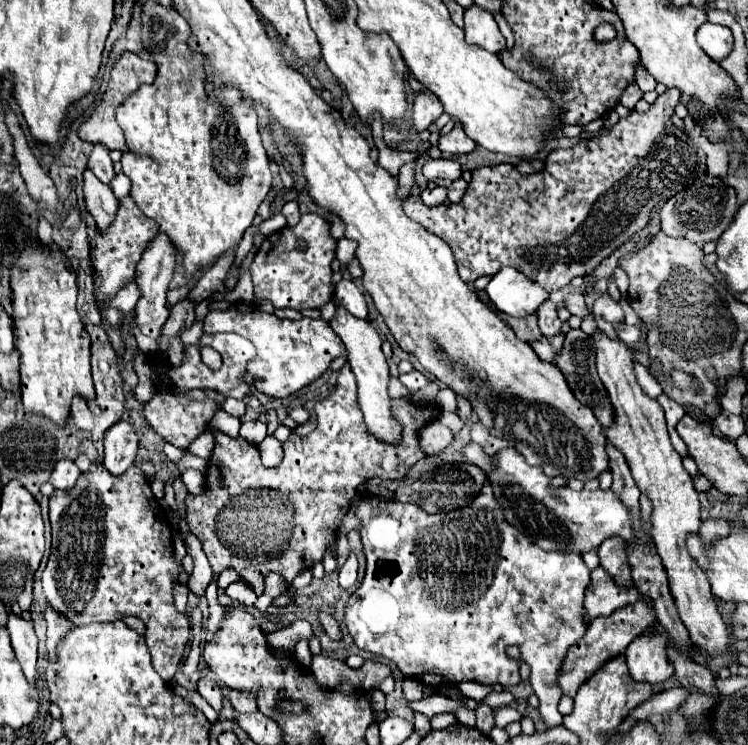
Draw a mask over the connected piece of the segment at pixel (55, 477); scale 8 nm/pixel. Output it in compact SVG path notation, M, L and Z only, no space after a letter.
M62 459L56 463L54 473L50 477L50 483L54 489L72 489L80 477L80 469L70 459Z

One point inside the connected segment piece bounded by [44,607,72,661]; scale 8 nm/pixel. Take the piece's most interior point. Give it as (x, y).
(58, 626)

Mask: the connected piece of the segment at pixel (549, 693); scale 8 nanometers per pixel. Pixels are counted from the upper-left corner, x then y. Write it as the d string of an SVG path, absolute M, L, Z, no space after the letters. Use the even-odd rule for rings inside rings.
M486 485L476 503L470 503L464 509L458 511L450 511L450 513L438 513L438 515L430 515L424 509L418 509L418 505L414 503L400 503L400 501L382 501L378 497L366 495L364 501L358 505L356 509L356 517L360 521L360 537L362 537L362 545L364 545L364 555L368 561L366 567L366 577L362 581L362 585L352 593L348 605L346 605L346 627L354 639L354 643L358 645L358 649L364 649L368 653L386 657L396 661L396 665L400 667L400 671L404 675L416 675L416 679L420 679L424 685L428 687L440 687L440 685L458 685L462 681L472 681L478 679L484 685L494 685L494 683L502 683L502 685L516 685L520 681L520 673L518 673L518 663L526 661L532 669L530 673L530 683L534 693L538 695L539 711L542 715L542 721L546 723L548 729L562 725L562 713L558 711L558 701L562 697L560 687L556 685L556 675L560 671L560 665L564 661L566 651L570 649L570 645L574 645L582 633L586 631L586 623L582 617L582 605L584 605L584 591L588 587L590 581L590 571L584 565L582 557L576 553L556 553L556 551L542 551L538 545L530 543L526 535L518 533L512 525L508 525L502 517L502 509L498 507L492 489ZM510 645L518 645L520 647L520 659L512 659L506 653L506 647Z

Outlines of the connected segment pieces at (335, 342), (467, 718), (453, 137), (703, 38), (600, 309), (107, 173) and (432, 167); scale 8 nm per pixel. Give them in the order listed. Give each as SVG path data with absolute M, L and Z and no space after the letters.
M240 303L230 305L226 311L210 311L204 319L204 331L232 331L252 341L256 347L256 357L250 361L248 373L254 377L254 387L270 397L288 397L300 391L302 387L316 381L324 373L324 369L328 369L332 359L340 355L346 357L342 339L330 329L324 319L278 319L276 315L262 313L256 305Z
M461 707L459 709L454 709L452 711L458 720L458 722L462 723L462 725L466 725L469 727L476 726L476 711L470 710L466 707Z
M456 123L450 133L440 135L440 139L438 139L438 149L448 155L466 155L466 153L474 151L474 147L476 147L476 143L470 137L466 137L460 123Z
M706 21L698 29L698 45L714 61L720 63L732 51L732 31L728 27L724 27L724 25L714 25L714 23Z
M609 294L597 299L593 305L595 316L601 317L611 324L625 321L625 315L619 302L615 302Z
M94 145L94 151L92 151L90 161L88 161L88 169L106 185L116 177L114 165L108 157L108 149L104 145Z
M430 159L422 167L422 173L428 181L434 181L436 185L442 185L442 187L448 187L450 183L454 183L462 175L460 165L454 159L436 159L436 161Z

